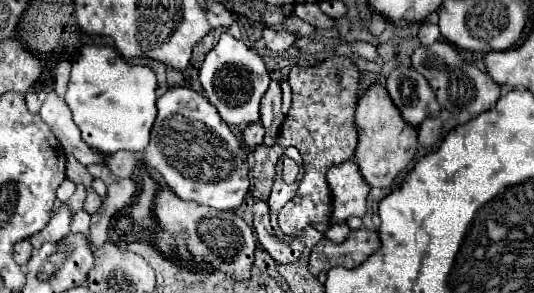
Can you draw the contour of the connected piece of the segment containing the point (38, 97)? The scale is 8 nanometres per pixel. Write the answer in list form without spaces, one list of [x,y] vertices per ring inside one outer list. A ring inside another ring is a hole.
[[[30,92],[30,94],[26,94],[26,104],[28,104],[28,108],[32,112],[38,114],[40,108],[42,108],[42,104],[44,104],[44,98],[46,98],[44,92]]]

